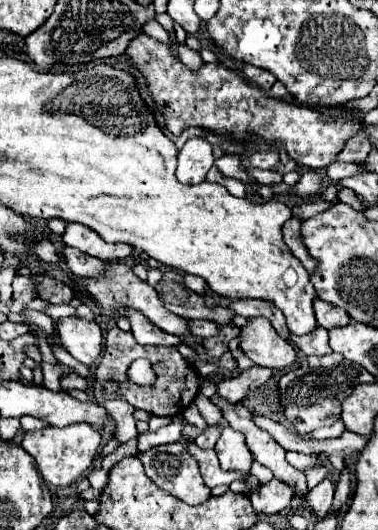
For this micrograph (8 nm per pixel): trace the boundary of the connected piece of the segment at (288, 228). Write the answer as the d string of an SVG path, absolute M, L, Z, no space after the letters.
M295 218L287 220L287 224L283 226L283 240L285 240L285 244L291 248L291 252L293 252L295 256L299 256L299 260L301 260L301 264L307 268L307 272L313 272L313 270L315 270L315 260L311 260L311 258L307 256L307 248L303 248L303 244L301 244L299 226L301 226L301 222L297 222Z

